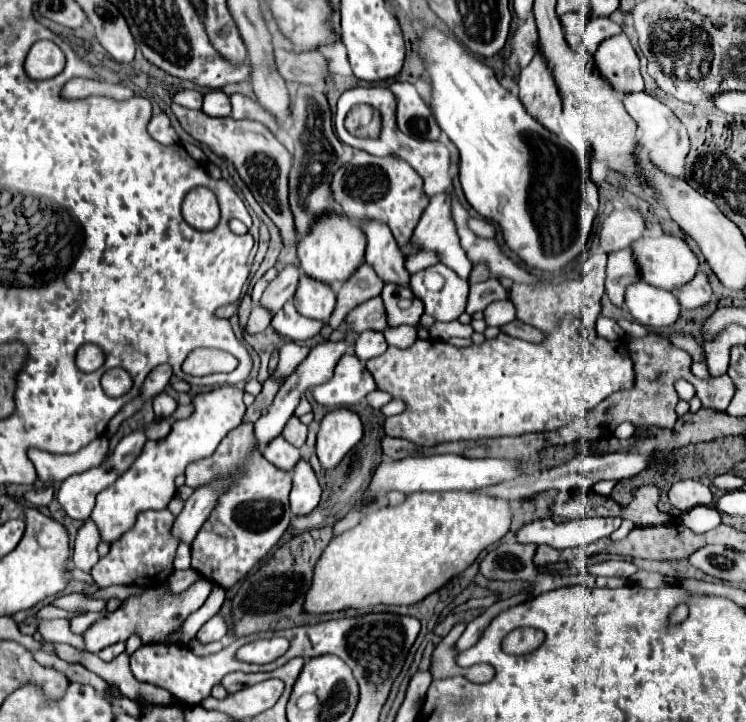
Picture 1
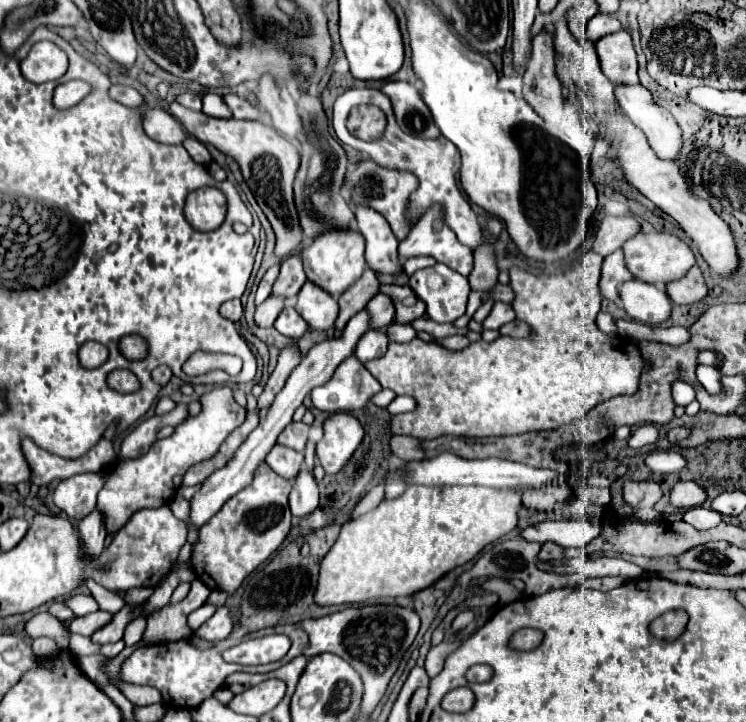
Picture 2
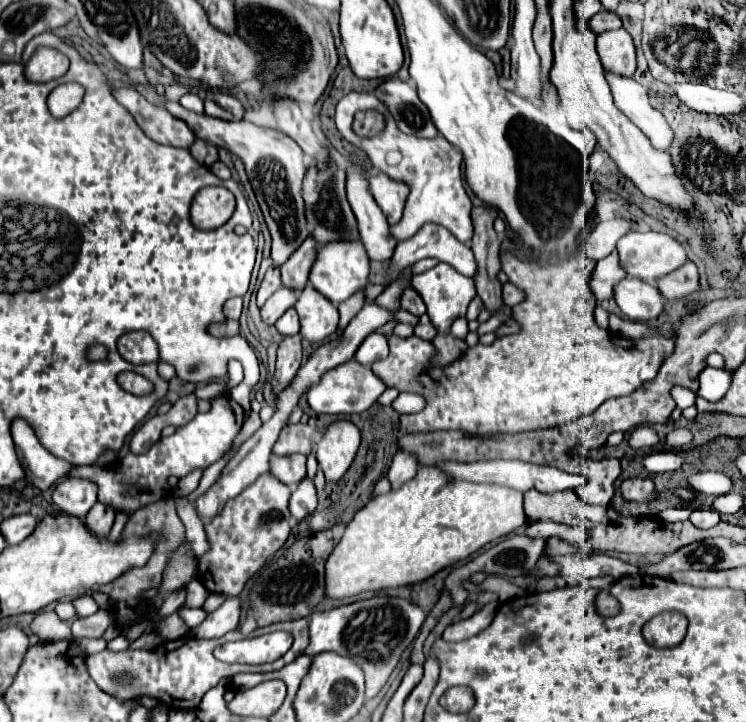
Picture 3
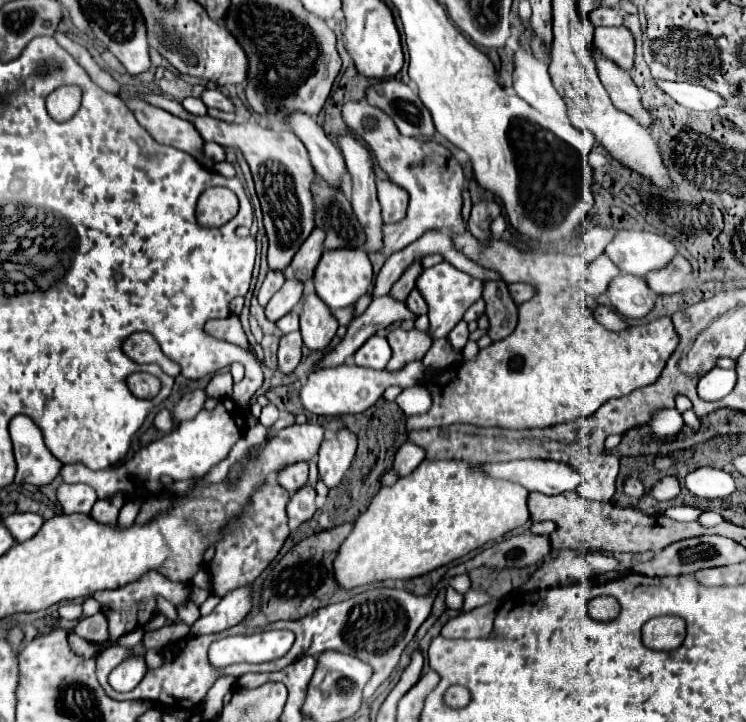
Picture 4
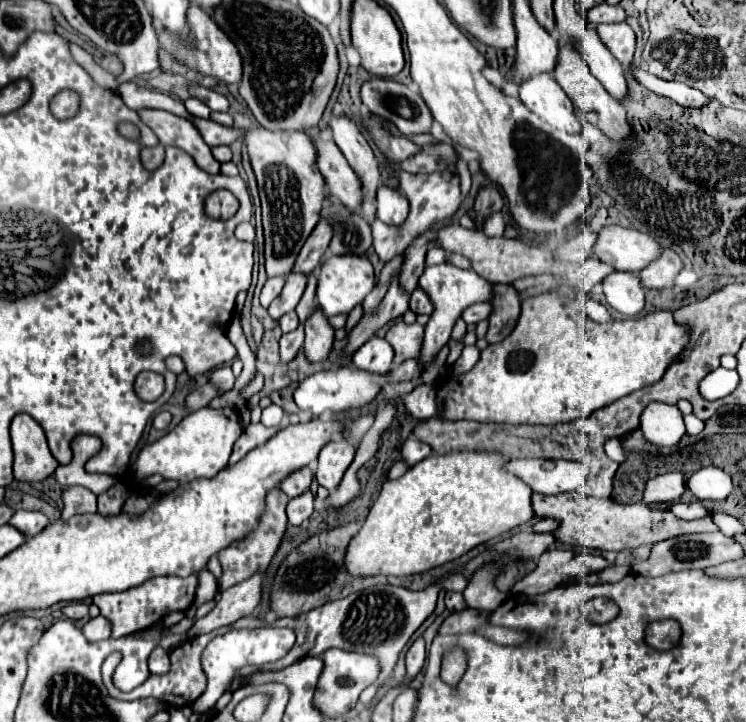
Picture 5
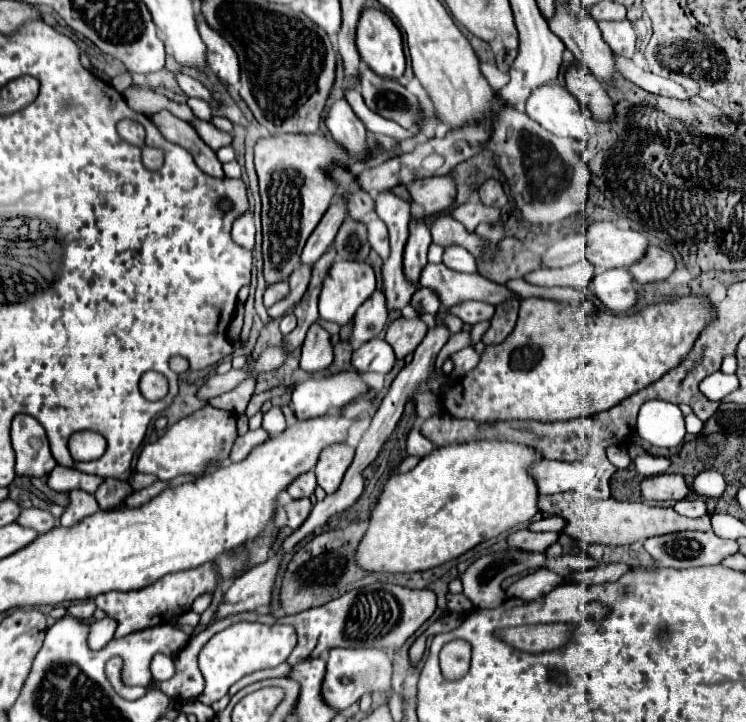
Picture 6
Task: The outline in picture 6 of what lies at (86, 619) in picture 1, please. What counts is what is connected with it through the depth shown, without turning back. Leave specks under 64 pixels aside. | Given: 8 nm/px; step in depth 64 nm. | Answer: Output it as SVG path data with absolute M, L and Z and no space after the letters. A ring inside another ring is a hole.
M104 618L104 620L90 624L90 636L88 636L90 648L102 650L114 638L114 632L116 632L116 620L112 618Z

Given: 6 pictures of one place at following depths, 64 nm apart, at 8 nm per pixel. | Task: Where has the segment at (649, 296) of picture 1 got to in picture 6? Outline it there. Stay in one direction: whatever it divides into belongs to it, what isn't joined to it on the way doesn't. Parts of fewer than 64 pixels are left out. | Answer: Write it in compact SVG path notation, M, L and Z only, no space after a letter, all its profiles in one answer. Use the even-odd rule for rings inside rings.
M612 268L592 278L596 298L612 312L628 312L636 304L636 284L626 268Z

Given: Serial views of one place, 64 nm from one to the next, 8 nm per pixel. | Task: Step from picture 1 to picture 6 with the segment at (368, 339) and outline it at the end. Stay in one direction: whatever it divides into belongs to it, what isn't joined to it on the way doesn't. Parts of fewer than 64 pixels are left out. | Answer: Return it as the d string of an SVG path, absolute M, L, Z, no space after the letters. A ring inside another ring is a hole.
M368 340L368 344L362 344L360 348L354 350L352 354L352 366L362 374L362 372L378 372L378 374L388 374L396 362L392 346L382 340Z

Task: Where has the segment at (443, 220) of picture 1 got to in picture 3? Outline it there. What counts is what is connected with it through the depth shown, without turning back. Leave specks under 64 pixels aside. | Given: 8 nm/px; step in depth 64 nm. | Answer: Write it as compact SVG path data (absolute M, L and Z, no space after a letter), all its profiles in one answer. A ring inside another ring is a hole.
M426 224L426 228L422 230L420 228L420 232L416 234L416 236L412 236L412 240L404 240L404 244L398 244L396 246L396 250L394 250L394 256L390 258L390 264L388 264L388 272L386 272L386 276L384 276L384 286L388 286L392 280L396 280L398 276L400 276L400 272L402 270L408 270L412 264L416 264L418 260L422 260L422 258L438 258L440 262L446 262L446 264L450 264L450 266L454 266L460 274L464 274L464 276L476 276L476 272L478 272L478 264L476 264L476 258L474 258L474 254L472 254L472 250L470 250L470 246L468 244L462 244L460 240L456 240L446 228L440 228L438 224Z

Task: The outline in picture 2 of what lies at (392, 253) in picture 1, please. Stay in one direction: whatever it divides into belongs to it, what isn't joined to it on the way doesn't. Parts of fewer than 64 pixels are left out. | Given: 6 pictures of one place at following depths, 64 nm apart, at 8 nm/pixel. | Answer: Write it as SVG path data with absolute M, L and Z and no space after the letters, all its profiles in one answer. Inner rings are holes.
M366 204L352 206L356 214L356 230L366 240L366 262L372 270L382 274L398 274L402 270L400 260L396 256L398 238L390 230L386 218L376 212L374 208L368 208Z

